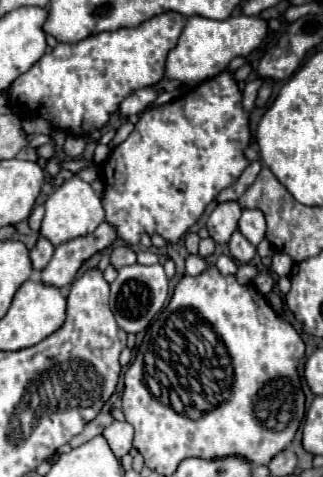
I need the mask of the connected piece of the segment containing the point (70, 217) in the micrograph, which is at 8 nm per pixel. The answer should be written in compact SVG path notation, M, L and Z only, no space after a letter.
M73 175L71 179L63 181L63 185L45 201L45 217L43 217L39 235L49 239L57 247L75 237L93 233L103 223L103 219L105 219L105 211L99 195L93 191L93 187L87 181Z

